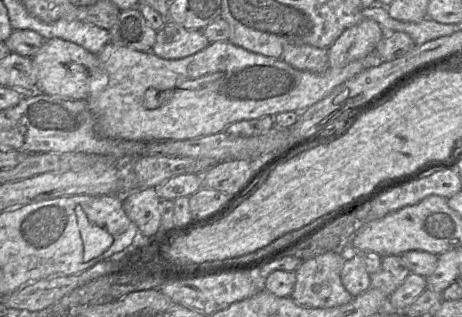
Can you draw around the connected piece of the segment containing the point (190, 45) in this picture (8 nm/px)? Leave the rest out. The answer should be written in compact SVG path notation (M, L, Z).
M166 19L157 31L151 52L164 59L181 59L203 50L209 44L202 30L189 30Z

